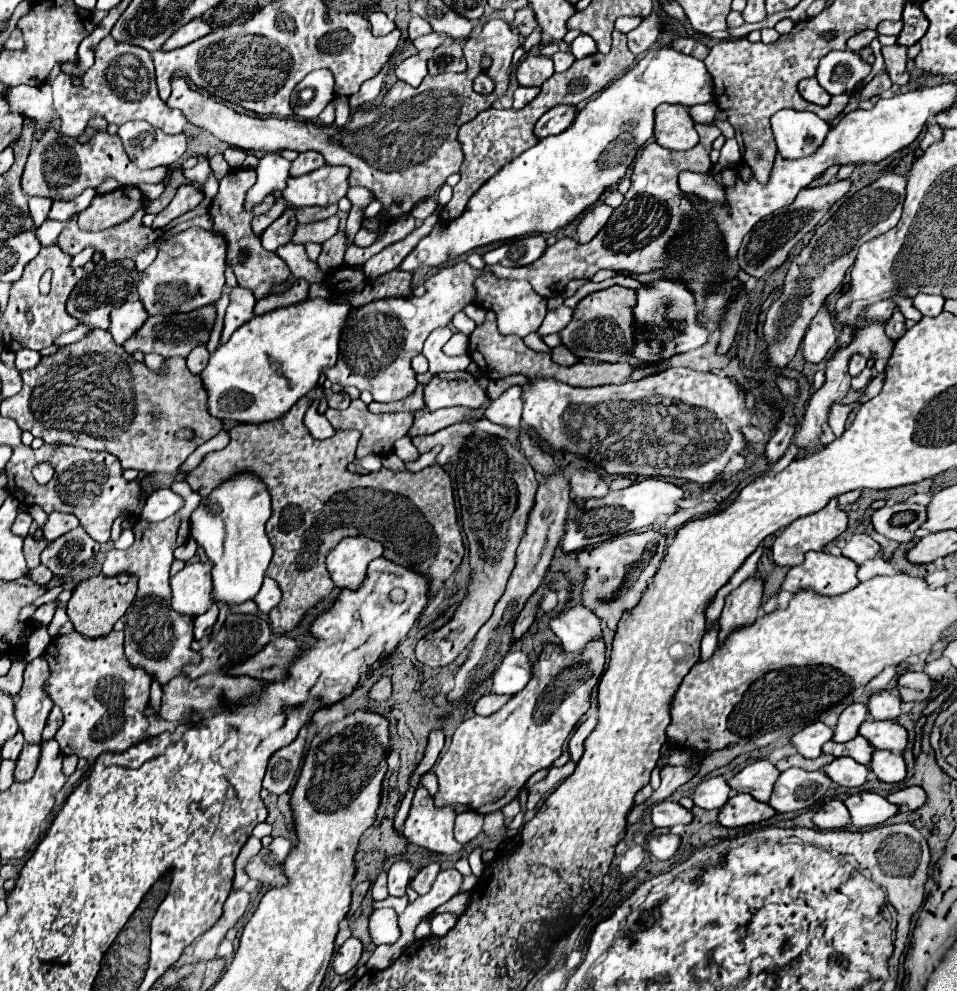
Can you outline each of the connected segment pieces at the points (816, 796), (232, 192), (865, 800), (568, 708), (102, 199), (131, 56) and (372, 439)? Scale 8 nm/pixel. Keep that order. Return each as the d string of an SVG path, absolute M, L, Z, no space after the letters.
M789 768L781 772L779 784L775 784L775 792L769 804L781 814L807 810L821 802L833 786L835 784L823 770L807 772L801 768Z
M235 168L231 170L223 182L219 184L219 194L211 204L211 218L213 218L213 230L219 232L221 236L225 236L225 240L229 242L229 252L227 252L227 266L235 272L237 282L241 284L241 288L249 288L255 298L263 298L269 296L271 288L275 284L281 284L289 278L289 268L287 264L275 254L275 252L267 252L261 246L261 236L255 234L251 230L251 222L257 216L249 216L249 212L243 210L243 192L245 192L245 184L253 184L255 182L255 170L249 168Z
M861 792L849 796L843 804L851 814L851 824L859 830L881 826L899 812L895 804L891 804L887 798L873 792Z
M603 640L589 644L585 652L569 654L559 646L547 644L535 662L535 676L531 684L519 696L513 696L509 704L505 704L499 712L491 716L471 716L459 724L453 734L453 742L449 750L441 756L435 766L435 776L439 780L439 790L435 794L435 806L465 806L477 814L497 812L507 806L513 798L519 796L519 790L525 782L541 768L549 768L563 752L563 744L569 738L571 730L579 722L579 718L591 706L591 692L601 678L605 668L605 644Z
M121 186L107 194L97 194L87 210L79 214L79 226L89 232L99 232L123 224L133 218L137 210L145 210L149 200L137 186Z
M107 36L95 48L95 64L81 76L83 86L75 88L71 78L59 74L53 80L53 106L61 118L61 130L71 136L79 138L89 120L93 116L105 118L109 124L123 126L131 120L145 120L155 128L161 128L165 134L179 134L185 126L185 116L179 110L169 108L157 92L155 84L155 70L151 54L143 48L135 48L133 44L119 44L111 36Z
M353 400L351 406L347 410L333 410L329 408L325 412L327 420L331 422L331 426L339 432L339 430L359 430L363 434L359 448L357 448L357 460L365 458L365 456L387 456L389 452L393 452L393 444L403 438L409 436L409 430L413 426L413 414L411 412L395 412L395 414L383 414L383 416L375 416L367 410L367 404L363 404L361 400Z

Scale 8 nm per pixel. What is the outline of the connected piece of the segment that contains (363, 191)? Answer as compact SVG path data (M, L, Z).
M350 186L346 197L352 203L350 212L356 213L362 213L363 209L374 199L369 190L361 186Z

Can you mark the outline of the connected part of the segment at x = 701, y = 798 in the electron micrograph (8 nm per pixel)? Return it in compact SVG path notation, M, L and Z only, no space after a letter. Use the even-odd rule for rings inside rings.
M715 776L715 778L705 778L697 788L695 788L695 804L713 810L721 808L729 800L729 784L725 776Z

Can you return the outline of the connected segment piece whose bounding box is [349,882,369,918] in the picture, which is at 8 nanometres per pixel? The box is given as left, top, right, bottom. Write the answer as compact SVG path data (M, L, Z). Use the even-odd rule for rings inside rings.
M361 882L359 886L355 886L355 890L353 890L353 902L351 902L351 910L349 910L349 918L355 914L355 910L357 910L359 904L363 902L367 890L369 890L369 882Z

